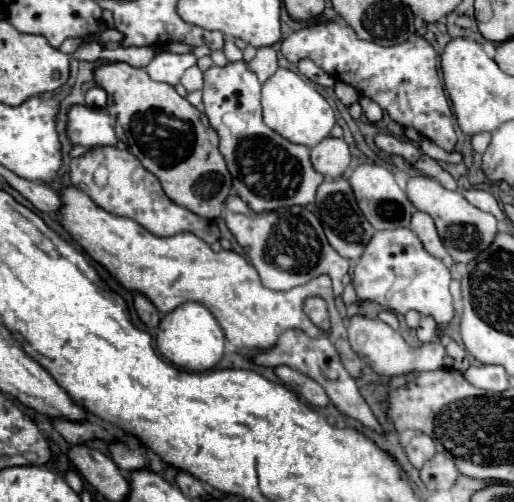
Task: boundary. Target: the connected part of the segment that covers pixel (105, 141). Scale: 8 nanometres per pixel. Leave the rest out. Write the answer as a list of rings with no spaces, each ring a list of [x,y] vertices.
[[[74,105],[68,111],[68,137],[72,145],[84,147],[102,147],[116,145],[118,139],[114,135],[114,125],[106,109],[92,109]]]

